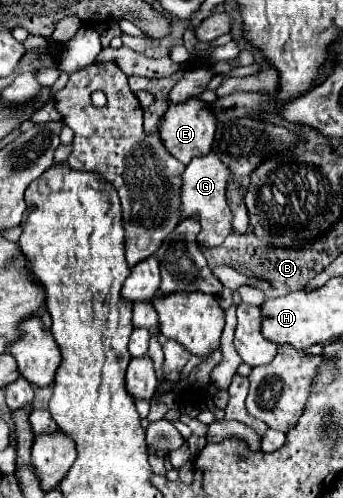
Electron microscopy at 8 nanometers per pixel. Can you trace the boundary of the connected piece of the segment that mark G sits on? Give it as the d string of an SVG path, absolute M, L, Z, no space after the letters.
M209 153L205 157L193 159L185 173L183 173L183 193L181 193L181 205L183 205L183 219L185 217L197 217L201 223L199 243L203 247L217 247L223 243L223 239L233 231L233 213L227 201L227 185L231 181L231 169L217 159L215 153Z

